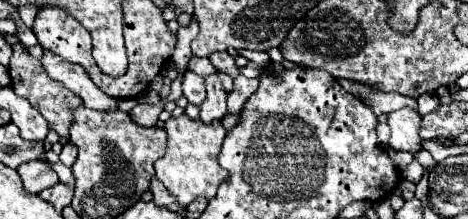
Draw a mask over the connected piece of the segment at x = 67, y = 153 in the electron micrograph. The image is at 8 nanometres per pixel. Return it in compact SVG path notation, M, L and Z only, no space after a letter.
M67 141L67 143L63 145L63 151L61 151L59 159L61 159L61 163L63 163L65 167L71 167L71 165L75 163L75 159L77 159L77 147L75 147L75 143Z

